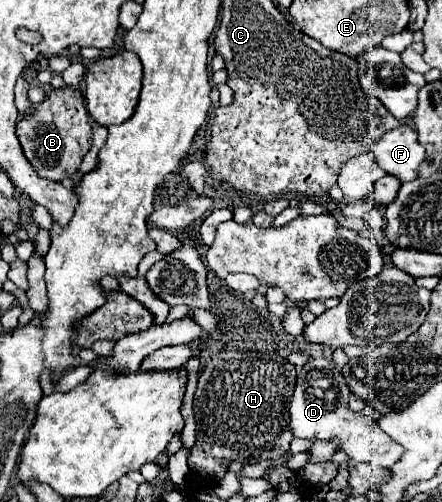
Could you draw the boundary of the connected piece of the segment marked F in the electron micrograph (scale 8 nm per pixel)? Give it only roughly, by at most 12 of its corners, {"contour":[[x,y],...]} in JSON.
{"contour":[[413,127],[387,131],[373,151],[401,183],[419,177],[425,151]]}

